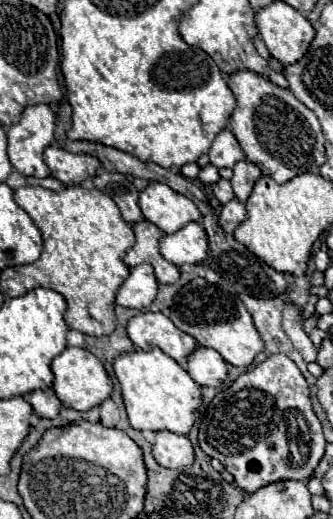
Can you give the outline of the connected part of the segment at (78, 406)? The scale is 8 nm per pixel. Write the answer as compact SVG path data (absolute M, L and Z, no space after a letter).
M66 348L52 360L52 374L54 374L54 392L60 396L60 402L72 410L90 410L104 402L112 392L112 382L106 376L102 362L84 348Z

